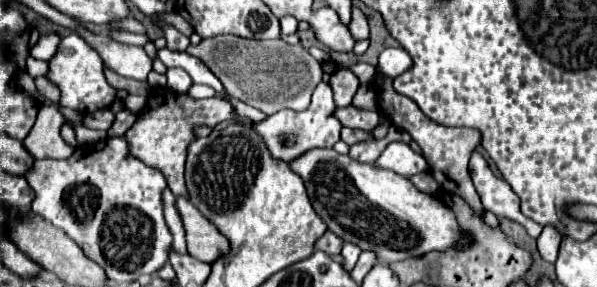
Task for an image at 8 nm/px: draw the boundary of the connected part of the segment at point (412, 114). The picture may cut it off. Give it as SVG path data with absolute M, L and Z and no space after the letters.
M392 80L384 82L384 86L376 86L376 90L380 90L378 92L379 110L387 116L394 126L404 128L412 136L412 140L422 148L422 152L428 160L428 168L434 174L434 178L436 178L436 174L442 174L446 190L450 194L454 192L454 194L462 196L482 216L482 202L478 198L478 192L474 190L474 184L472 184L470 172L468 172L468 160L470 160L472 152L480 146L482 134L476 128L446 128L446 126L432 122L430 118L426 118L422 114L422 110L416 106L416 102L394 92Z

